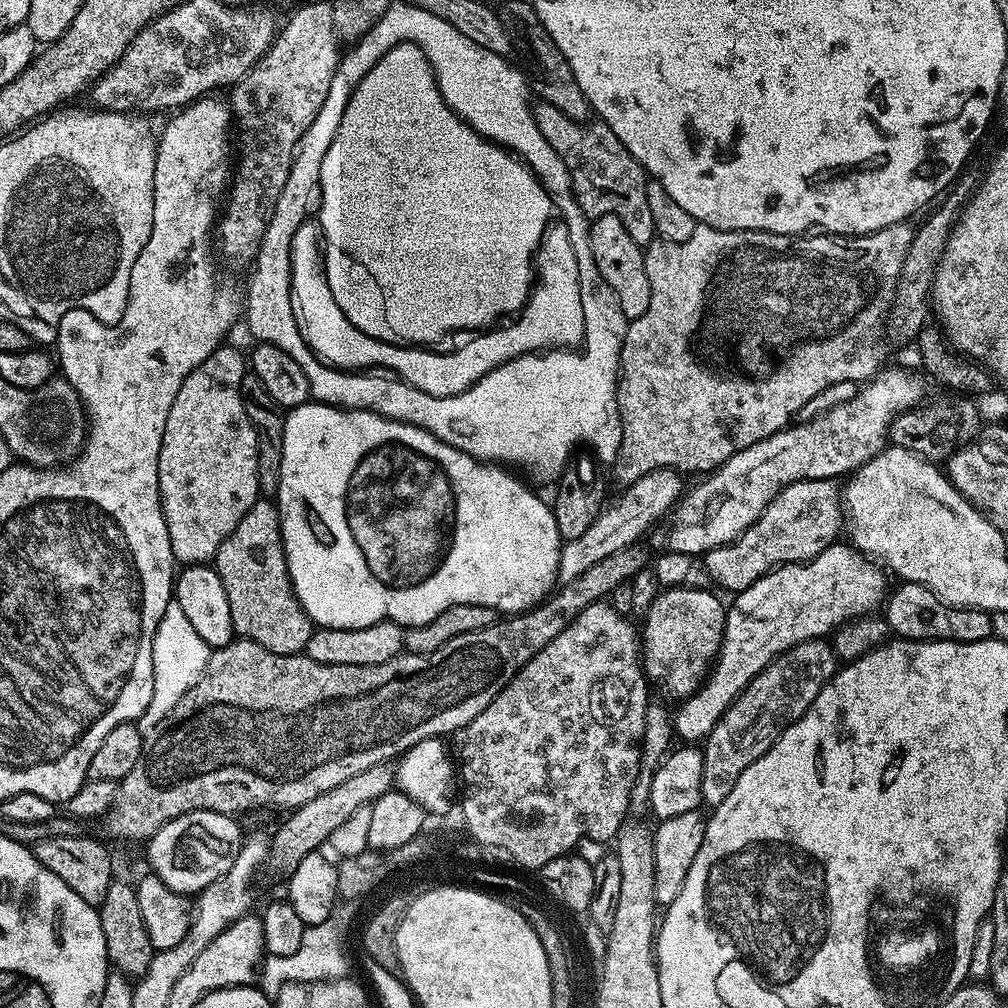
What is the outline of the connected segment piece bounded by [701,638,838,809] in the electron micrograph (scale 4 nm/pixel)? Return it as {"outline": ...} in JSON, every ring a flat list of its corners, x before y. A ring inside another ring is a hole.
{"outline":[[827,639,807,640,796,644,790,650,786,650,781,656,775,656,760,673,746,687,740,691,740,697,726,710,726,714,712,727,712,733,703,741,702,751,704,762,702,764,702,796,701,801,709,809,716,808,729,796,730,790,734,790,734,782,742,778,742,770,746,766,758,762,778,737,787,730,818,698,822,686,830,682,830,678,838,670,838,657]]}

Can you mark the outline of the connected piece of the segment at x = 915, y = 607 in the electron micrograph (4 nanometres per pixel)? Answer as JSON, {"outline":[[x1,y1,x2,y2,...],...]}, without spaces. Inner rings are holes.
{"outline":[[900,582,897,585,889,591,882,605,882,618,897,637,906,640,957,640,970,644,993,635,991,612,977,608,951,608,921,584]]}

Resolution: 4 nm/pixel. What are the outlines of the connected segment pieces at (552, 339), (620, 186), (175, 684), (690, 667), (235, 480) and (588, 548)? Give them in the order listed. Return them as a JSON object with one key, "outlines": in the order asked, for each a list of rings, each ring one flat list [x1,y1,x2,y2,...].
{"outlines":[[[309,218,304,221,302,226,298,226,298,234,294,234,294,238,290,244,290,270,292,271,292,309,294,310,294,318,296,319,296,329,302,334,302,338,306,342,306,346,314,355,325,364,341,370,383,370,388,374,395,374,405,384,414,386,418,390,422,390,431,396,453,396,454,394,462,394,470,386,474,386,474,382,478,382,486,374,490,374,490,370,494,370,498,366,502,366,506,362,510,362,514,358,527,357,529,354,540,354,545,350,572,350,584,343,584,319,582,318,582,294,580,293,580,279,578,278,578,258,574,258,574,246,570,246,570,234,568,227,562,222,549,223,548,228,544,231,544,237,540,240,540,247,536,249,536,258,534,261,535,271,538,273,538,279,535,281,532,294,525,302,524,307,520,309,518,315,505,328,501,326,493,327,491,330,481,331,473,340,468,340,461,346,457,352,436,352,440,350,429,350,424,346,401,346,398,344,387,344,378,338,370,338,366,334,362,334,362,330,358,330,358,326,354,326,354,322,350,322,350,318,346,318,346,314,342,314,342,310,338,310,338,302,334,302,334,294,330,294,330,286,326,282,326,274,324,273,324,257,322,255,322,233,320,225,315,219]],[[547,102,535,105,538,128,558,150,558,154,566,162,568,173,572,179,572,192,584,215,589,218,614,214,622,218,622,226,626,226,630,238,642,246,647,246,657,239,654,217,650,214,650,202,646,202,646,186,650,179,640,163,622,146,618,134,610,130,603,122,581,122,571,120,562,110]],[[174,602,166,606,166,614,156,627,154,642,152,643,152,661,154,662,154,694,150,698,150,706,140,716,138,727,141,733,147,734,155,728,174,706,178,706,178,698,190,690,198,682,198,678,204,673,204,667,208,664,210,649,202,638,198,638,194,626,186,619,186,614,182,614,182,606]],[[664,588,643,613,642,663,649,681,664,684,668,696,687,698,704,683,724,637,726,604,704,588]],[[221,346,182,382,166,430,162,434,162,450,158,454,158,490,166,530,170,534,172,555,181,565,208,564,215,561,218,546,238,526,240,519,261,495,258,482,258,442,250,418,246,418,240,383,246,374,246,356,236,348]],[[659,468,642,478,638,478,638,482,627,485,621,491,624,493,613,504,611,501,605,506,598,514,598,518,594,518,594,522,586,529,586,534,582,534,580,538,563,541,560,549,559,579,564,582,577,580,579,576,586,574,586,570,590,570,590,566,594,566,594,562,602,562,602,558,607,558,609,554,614,554,614,550,622,550,623,548,628,548,631,544,637,543,641,539,639,536,651,526,652,522,658,519,668,507,669,511,681,499,680,476,681,473,675,468]]]}

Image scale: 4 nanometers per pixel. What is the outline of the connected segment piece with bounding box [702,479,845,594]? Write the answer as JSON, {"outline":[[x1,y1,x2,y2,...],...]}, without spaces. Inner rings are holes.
{"outline":[[835,479,799,480,786,486,768,504,768,509,738,539,704,553,702,563,709,578,714,583,721,584,729,594,735,594,746,590,751,584,758,582,758,578,762,578,781,564,798,564,814,559,822,549,839,537,836,536,839,532,841,535,842,525,845,523,841,496,841,485]]}

